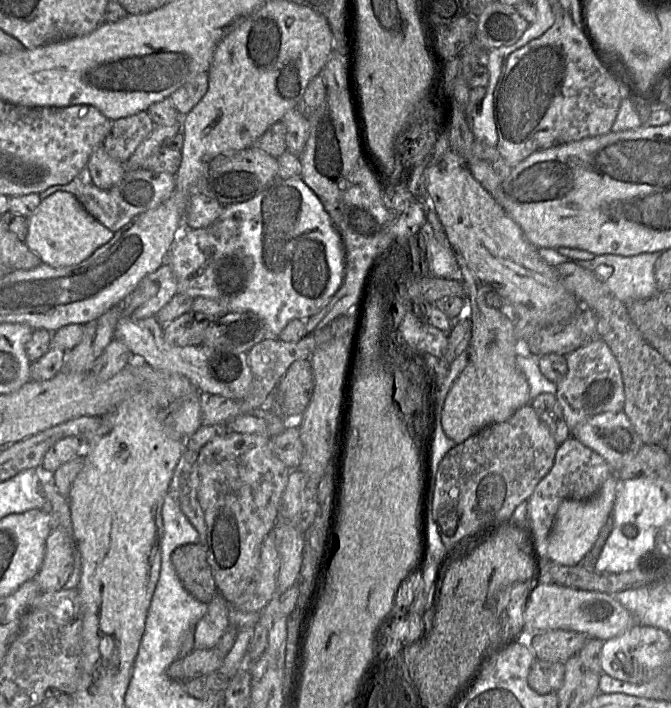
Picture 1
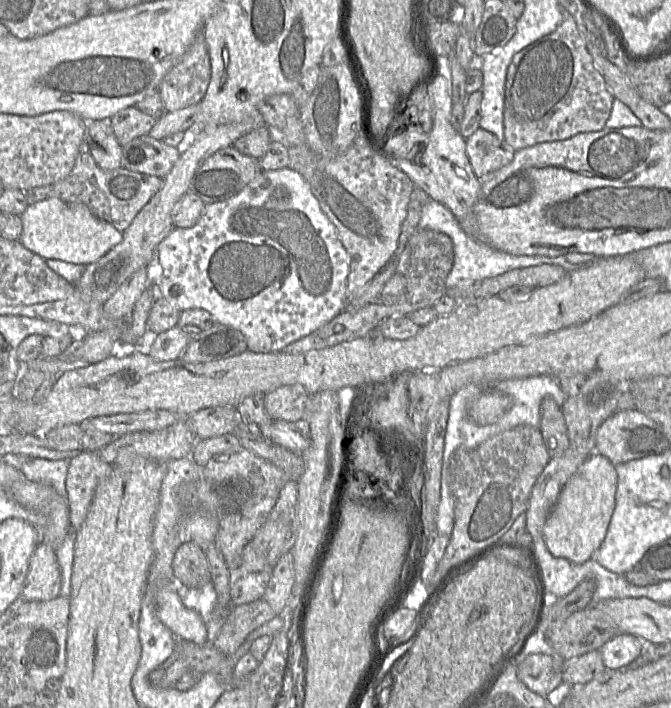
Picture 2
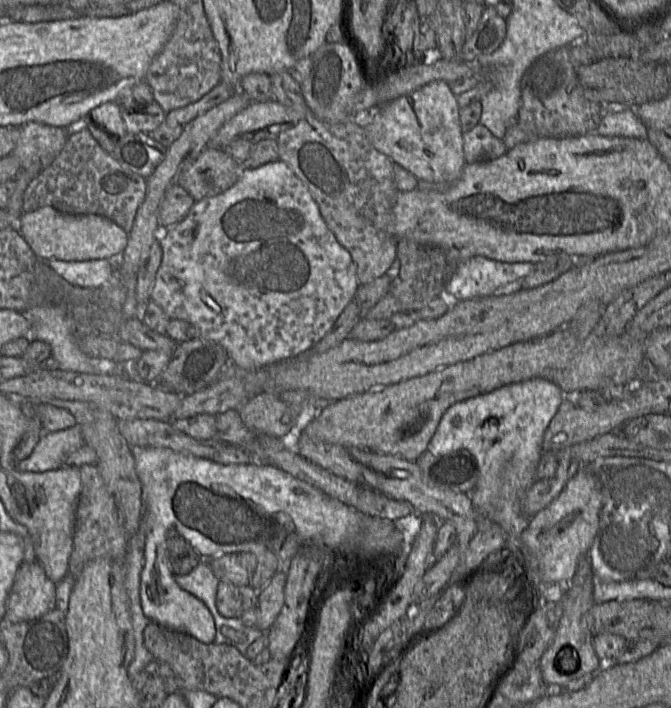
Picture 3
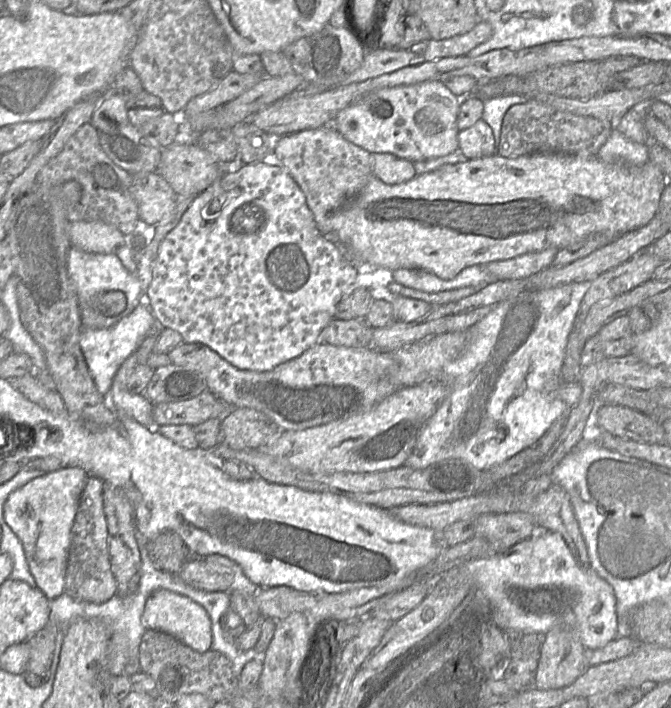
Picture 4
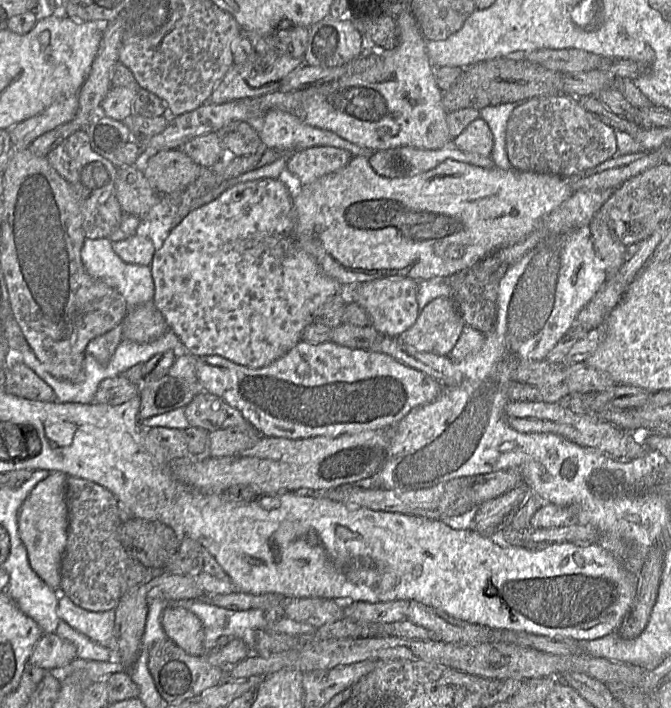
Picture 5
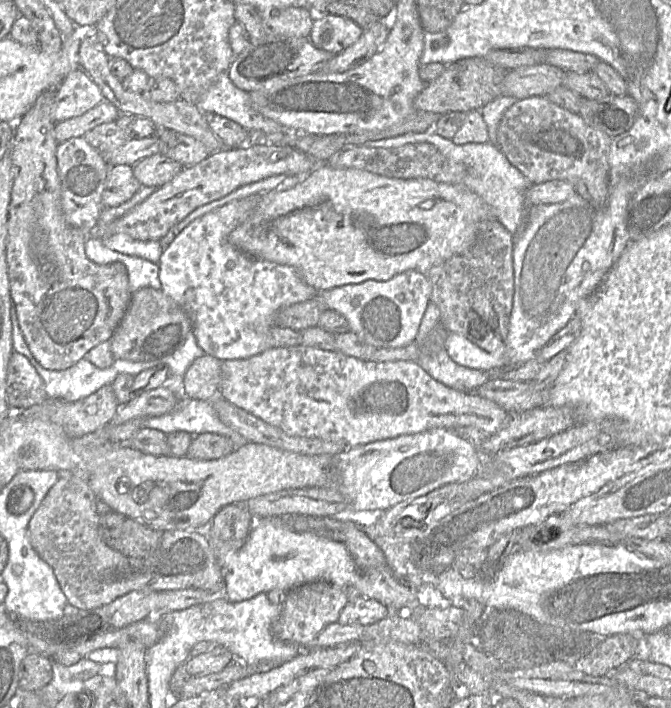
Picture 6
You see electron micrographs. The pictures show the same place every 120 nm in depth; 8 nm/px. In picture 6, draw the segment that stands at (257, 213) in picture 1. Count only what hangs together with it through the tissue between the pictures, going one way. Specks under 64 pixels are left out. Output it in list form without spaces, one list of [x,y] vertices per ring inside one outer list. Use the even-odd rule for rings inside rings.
[[[261,195],[235,200],[195,219],[162,252],[158,262],[160,290],[188,314],[192,323],[191,333],[205,355],[222,361],[249,358],[272,348],[271,329],[277,310],[319,294],[293,267],[249,255],[230,243],[230,233],[253,212]]]

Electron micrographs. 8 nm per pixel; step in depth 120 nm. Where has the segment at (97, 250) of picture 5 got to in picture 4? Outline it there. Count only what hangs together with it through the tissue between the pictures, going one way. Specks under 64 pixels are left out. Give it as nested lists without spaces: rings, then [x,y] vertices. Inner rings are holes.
[[[71,247],[67,257],[67,272],[74,282],[79,298],[80,308],[91,304],[96,297],[107,291],[121,291],[126,297],[126,310],[129,315],[139,304],[145,303],[145,292],[137,274],[129,272],[115,252],[98,254]]]

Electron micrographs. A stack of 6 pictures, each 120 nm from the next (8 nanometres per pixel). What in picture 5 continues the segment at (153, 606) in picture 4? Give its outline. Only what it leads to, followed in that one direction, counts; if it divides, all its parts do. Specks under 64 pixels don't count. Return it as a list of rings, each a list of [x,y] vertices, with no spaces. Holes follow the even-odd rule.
[[[167,607],[161,618],[167,637],[191,655],[204,655],[204,628],[201,620],[182,607]]]

